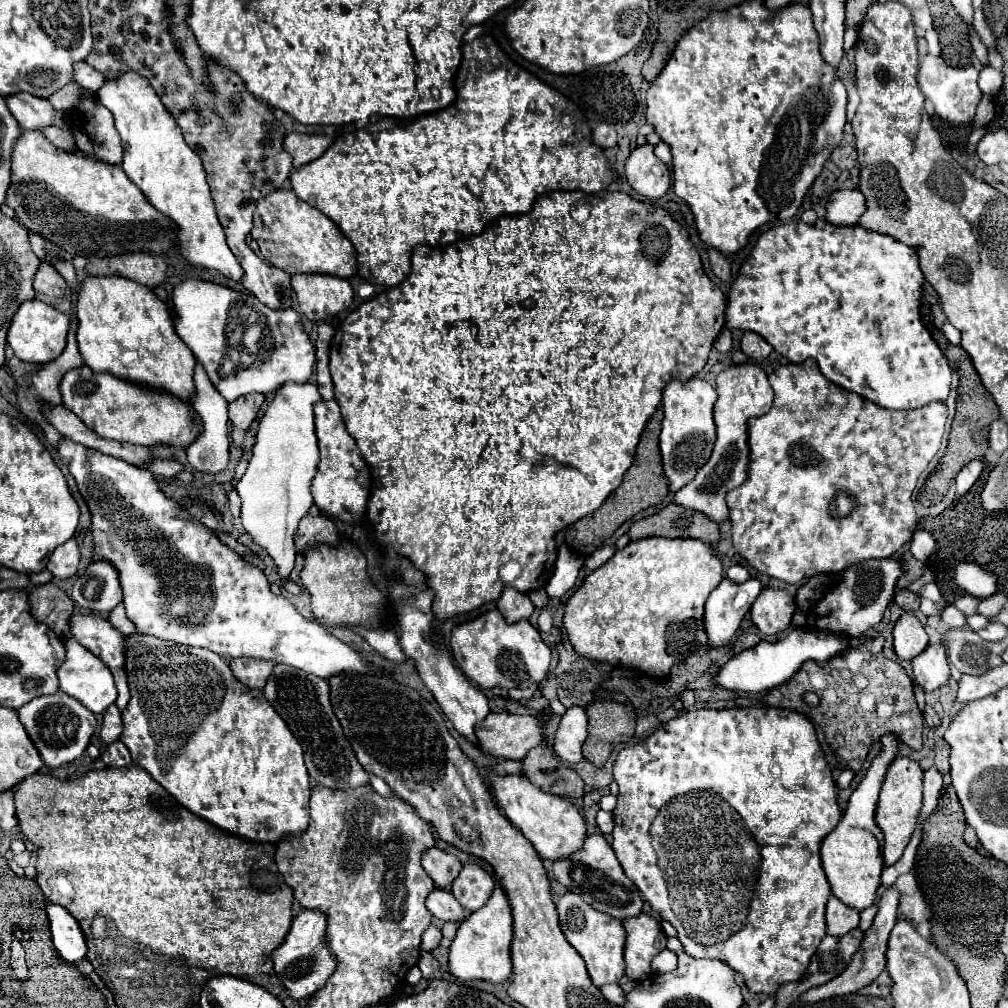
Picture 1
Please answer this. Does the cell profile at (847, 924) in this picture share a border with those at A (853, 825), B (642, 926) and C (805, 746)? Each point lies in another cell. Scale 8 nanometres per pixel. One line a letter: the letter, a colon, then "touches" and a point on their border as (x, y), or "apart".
A: touches (845, 904)
B: apart
C: touches (824, 915)

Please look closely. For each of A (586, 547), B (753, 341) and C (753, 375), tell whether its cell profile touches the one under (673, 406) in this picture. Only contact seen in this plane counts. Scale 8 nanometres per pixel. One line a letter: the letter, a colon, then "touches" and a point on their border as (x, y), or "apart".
A: touches (659, 449)
B: apart
C: touches (713, 443)

